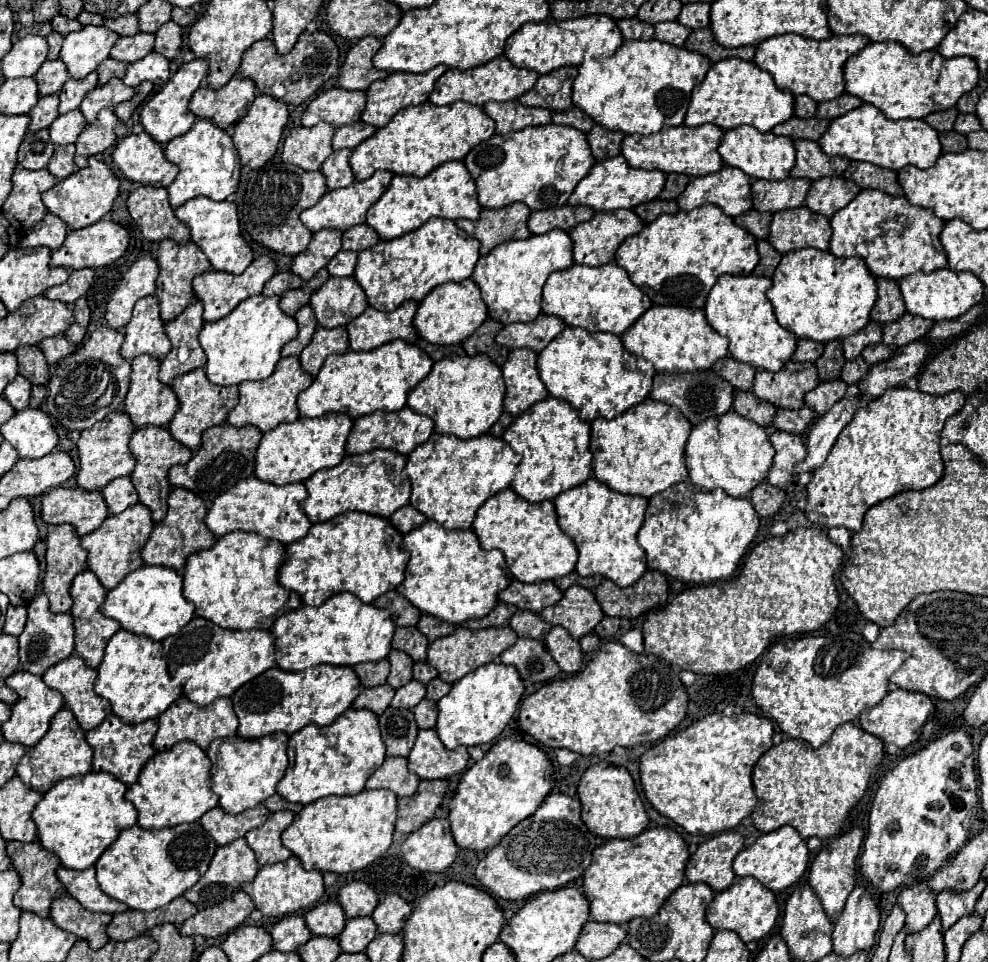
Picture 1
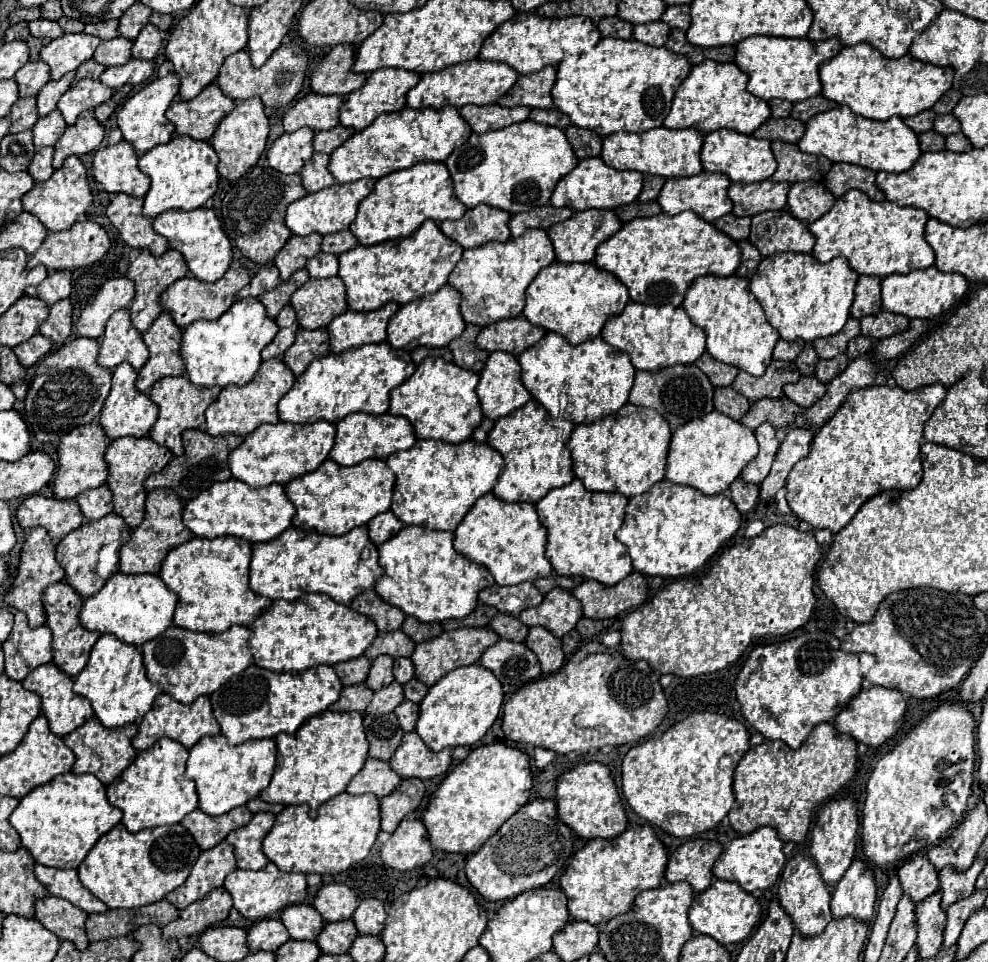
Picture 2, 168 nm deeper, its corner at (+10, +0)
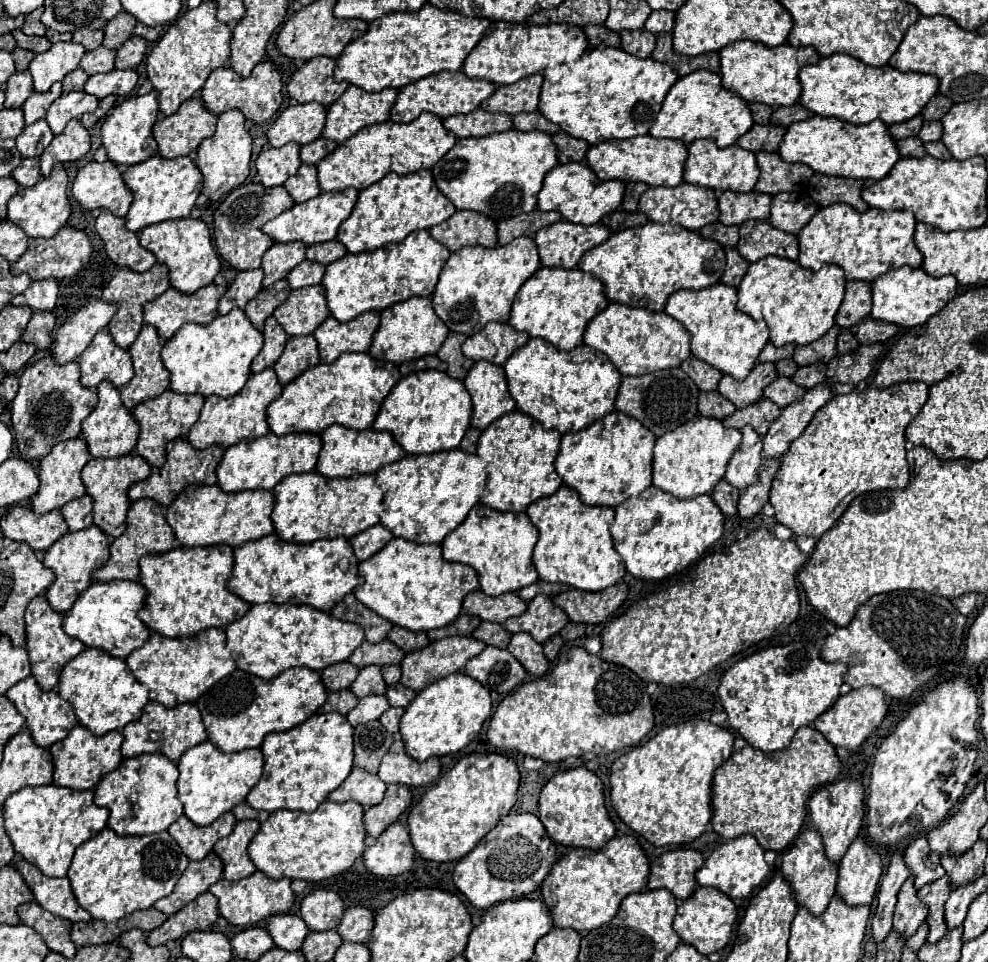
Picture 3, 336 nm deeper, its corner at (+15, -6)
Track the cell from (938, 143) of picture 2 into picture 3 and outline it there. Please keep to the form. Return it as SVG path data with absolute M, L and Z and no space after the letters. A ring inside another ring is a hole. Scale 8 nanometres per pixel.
M905 138L905 140L899 140L895 142L897 144L897 150L903 158L923 158L925 156L925 148L923 148L923 142L919 138Z

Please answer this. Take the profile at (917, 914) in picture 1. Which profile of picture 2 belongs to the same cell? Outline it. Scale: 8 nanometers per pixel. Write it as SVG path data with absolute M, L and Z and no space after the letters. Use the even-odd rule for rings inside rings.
M914 856L910 862L898 870L900 886L906 896L912 898L914 904L928 898L932 892L938 892L938 872L930 868L926 856Z

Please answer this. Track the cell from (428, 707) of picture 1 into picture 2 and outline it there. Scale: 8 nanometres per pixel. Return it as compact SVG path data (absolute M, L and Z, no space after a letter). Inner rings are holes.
M404 700L396 710L394 714L398 716L398 722L400 722L400 728L404 732L412 732L416 728L416 722L418 722L418 704L410 702L410 700Z

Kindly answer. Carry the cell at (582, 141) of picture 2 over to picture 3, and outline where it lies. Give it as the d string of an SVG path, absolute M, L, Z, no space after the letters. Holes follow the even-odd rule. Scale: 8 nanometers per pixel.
M565 132L553 134L553 142L557 146L557 158L559 164L569 164L569 162L585 162L585 152L589 144L585 140L573 138Z

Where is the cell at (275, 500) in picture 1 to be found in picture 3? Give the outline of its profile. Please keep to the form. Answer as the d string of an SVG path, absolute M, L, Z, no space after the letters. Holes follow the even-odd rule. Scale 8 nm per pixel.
M189 486L167 506L167 522L173 528L177 542L185 548L227 544L239 546L273 532L271 522L273 494L267 490L223 492L219 486Z

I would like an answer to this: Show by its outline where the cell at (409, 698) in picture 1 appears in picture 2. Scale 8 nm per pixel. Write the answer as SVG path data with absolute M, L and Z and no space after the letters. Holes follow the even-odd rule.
M392 682L390 686L374 692L374 698L368 706L366 712L370 714L386 714L386 712L394 712L394 708L404 700L404 688L398 682Z

